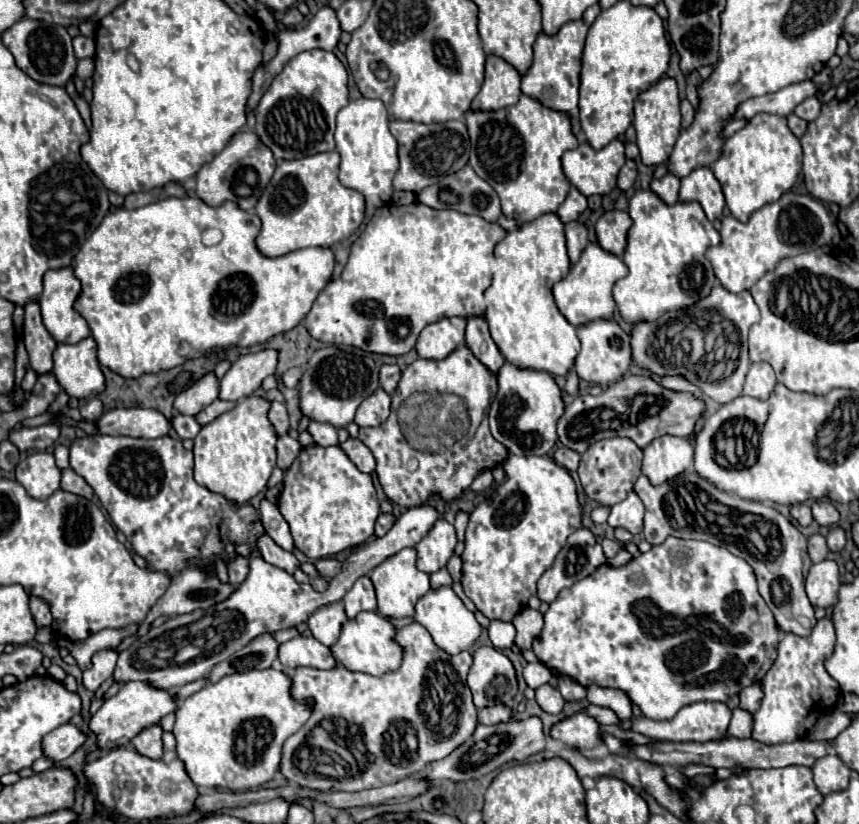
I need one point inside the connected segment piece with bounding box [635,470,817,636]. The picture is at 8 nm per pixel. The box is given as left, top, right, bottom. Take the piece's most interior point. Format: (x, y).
(688, 507)

